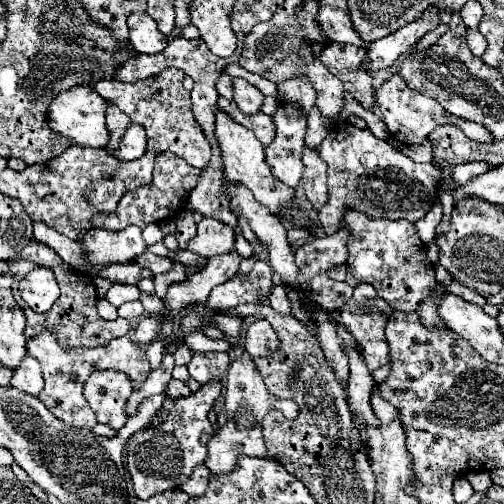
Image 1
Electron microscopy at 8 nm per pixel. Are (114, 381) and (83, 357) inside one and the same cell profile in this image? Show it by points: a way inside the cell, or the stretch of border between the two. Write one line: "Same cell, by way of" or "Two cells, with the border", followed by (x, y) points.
Two cells, with the border (96, 416), (83, 394), (85, 382), (87, 382), (89, 376), (94, 371), (112, 370), (122, 372), (131, 380), (131, 386), (134, 391)

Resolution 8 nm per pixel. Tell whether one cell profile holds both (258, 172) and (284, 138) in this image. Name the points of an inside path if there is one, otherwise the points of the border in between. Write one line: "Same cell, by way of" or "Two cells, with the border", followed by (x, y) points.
Two cells, with the border (264, 145), (264, 159), (266, 165), (271, 169), (272, 175), (277, 180), (283, 182), (283, 184), (286, 184), (290, 187), (295, 187)

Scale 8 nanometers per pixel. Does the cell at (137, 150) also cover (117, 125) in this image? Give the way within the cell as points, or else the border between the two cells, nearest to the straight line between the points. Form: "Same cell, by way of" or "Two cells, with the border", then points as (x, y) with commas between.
Two cells, with the border (110, 153), (112, 149), (119, 147), (121, 138), (130, 125)

